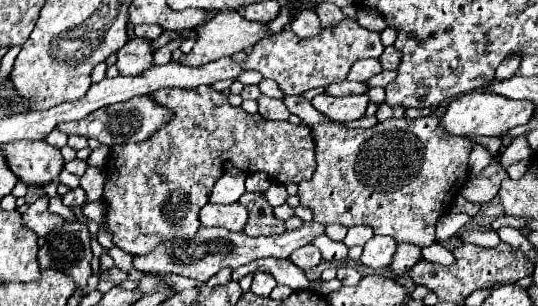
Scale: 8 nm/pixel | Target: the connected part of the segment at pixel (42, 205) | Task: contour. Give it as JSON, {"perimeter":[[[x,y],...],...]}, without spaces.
{"perimeter":[[[42,196],[22,214],[22,224],[34,234],[46,236],[52,228],[56,228],[56,224],[64,224],[64,218],[48,212],[48,198]]]}

